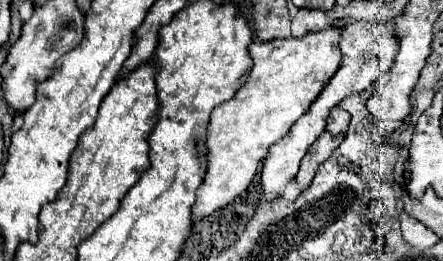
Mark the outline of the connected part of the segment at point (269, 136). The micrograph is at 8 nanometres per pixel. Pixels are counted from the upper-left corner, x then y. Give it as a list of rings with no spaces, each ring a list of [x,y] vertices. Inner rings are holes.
[[[327,26],[321,32],[309,32],[301,38],[287,38],[287,40],[271,40],[267,44],[253,42],[249,46],[253,68],[249,72],[247,82],[235,92],[235,96],[223,104],[219,104],[211,112],[211,120],[207,126],[207,172],[203,178],[203,184],[197,188],[197,200],[193,204],[191,220],[199,222],[205,216],[211,216],[213,212],[225,208],[229,202],[233,202],[237,196],[241,196],[247,186],[251,184],[259,162],[263,162],[269,154],[269,148],[279,142],[283,136],[289,134],[291,126],[309,110],[309,106],[315,102],[315,98],[321,94],[321,90],[327,86],[331,76],[339,70],[341,62],[341,50],[339,50],[339,28]]]

